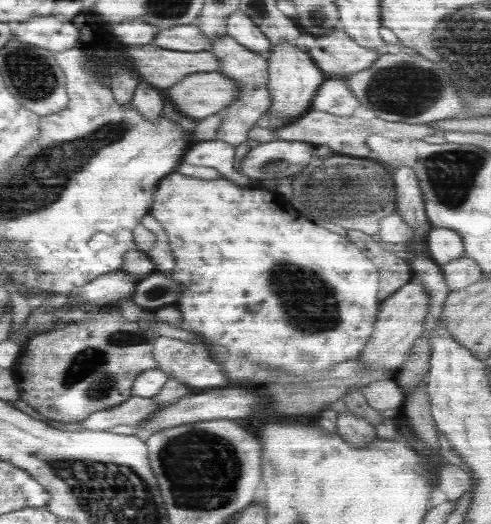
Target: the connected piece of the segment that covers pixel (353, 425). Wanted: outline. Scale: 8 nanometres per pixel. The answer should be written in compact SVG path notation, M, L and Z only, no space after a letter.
M349 411L339 413L336 426L338 436L355 449L367 447L377 438L374 426Z

